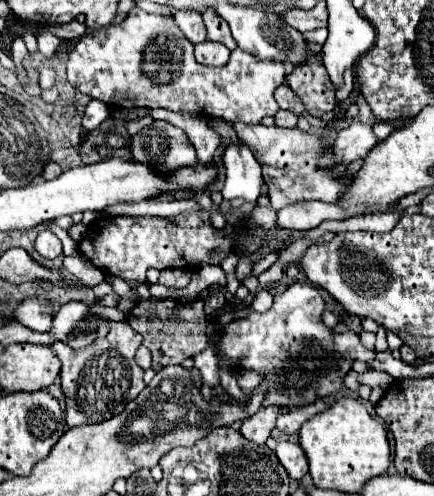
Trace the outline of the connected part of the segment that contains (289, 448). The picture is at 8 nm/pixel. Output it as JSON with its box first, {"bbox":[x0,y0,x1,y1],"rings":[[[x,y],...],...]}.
{"bbox":[275,442,307,480],"rings":[[[279,442],[275,454],[277,454],[279,462],[289,472],[291,478],[301,480],[307,474],[307,458],[305,458],[305,452],[303,452],[303,448],[299,444]]]}

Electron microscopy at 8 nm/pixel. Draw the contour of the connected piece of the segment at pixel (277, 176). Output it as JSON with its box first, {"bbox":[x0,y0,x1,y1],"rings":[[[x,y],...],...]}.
{"bbox":[231,122,355,210],"rings":[[[231,122],[231,126],[235,128],[239,140],[259,160],[259,164],[263,168],[263,180],[265,180],[265,184],[269,188],[271,208],[275,208],[275,210],[281,210],[285,206],[299,204],[299,202],[309,202],[309,200],[337,204],[339,196],[349,188],[349,184],[355,178],[353,174],[351,174],[351,178],[345,176],[349,164],[335,164],[333,162],[333,146],[323,146],[323,138],[317,136],[317,134],[309,134],[309,132],[303,132],[299,128],[279,128],[279,126],[267,128],[263,124],[245,124],[245,122]]]}

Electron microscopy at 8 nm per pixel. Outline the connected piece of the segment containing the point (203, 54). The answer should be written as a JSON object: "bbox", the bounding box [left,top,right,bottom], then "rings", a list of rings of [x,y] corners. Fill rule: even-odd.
{"bbox":[195,42,229,66],"rings":[[[201,42],[195,46],[195,58],[207,66],[223,66],[229,60],[229,50],[217,42]]]}

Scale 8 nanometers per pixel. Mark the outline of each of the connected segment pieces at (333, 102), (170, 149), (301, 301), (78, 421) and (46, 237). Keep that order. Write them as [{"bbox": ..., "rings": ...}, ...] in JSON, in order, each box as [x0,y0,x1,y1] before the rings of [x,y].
[{"bbox":[287,58,337,118],"rings":[[[311,58],[309,64],[301,64],[297,66],[289,76],[287,76],[287,84],[291,86],[291,90],[303,100],[305,110],[311,116],[321,118],[321,114],[333,110],[337,106],[337,98],[335,98],[335,86],[331,84],[325,66],[321,64],[319,58]]]},{"bbox":[129,120,197,174],"rings":[[[155,120],[149,128],[131,136],[129,148],[133,160],[153,168],[157,174],[171,174],[181,168],[197,166],[193,144],[181,128]]]},{"bbox":[193,282,375,410],"rings":[[[295,282],[283,294],[275,296],[275,302],[267,312],[251,312],[247,318],[225,324],[221,334],[217,334],[213,342],[209,340],[203,352],[193,356],[203,384],[217,388],[221,382],[221,372],[227,366],[235,372],[257,372],[263,380],[255,390],[247,392],[247,398],[259,392],[265,396],[261,408],[277,406],[281,410],[301,408],[313,404],[317,398],[339,392],[353,362],[373,362],[375,352],[367,350],[355,332],[331,332],[319,320],[323,306],[325,302],[319,288]]]},{"bbox":[51,320,143,428],"rings":[[[107,320],[109,332],[103,338],[81,350],[71,350],[67,344],[51,344],[61,360],[61,386],[65,394],[65,422],[69,428],[83,424],[97,424],[119,414],[143,388],[143,370],[135,362],[135,352],[141,346],[141,334],[129,326],[129,320]]]},{"bbox":[35,230,63,258],"rings":[[[51,230],[39,232],[39,236],[37,236],[37,240],[35,240],[35,250],[37,250],[43,258],[57,258],[57,256],[61,256],[61,252],[63,252],[61,240],[59,240]]]}]

